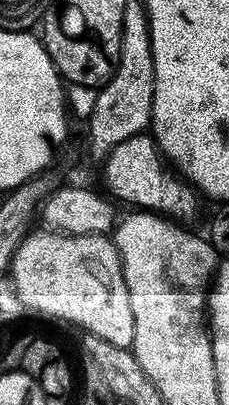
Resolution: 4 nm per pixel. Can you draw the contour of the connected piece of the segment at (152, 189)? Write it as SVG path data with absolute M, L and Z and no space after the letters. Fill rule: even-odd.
M151 134L126 137L122 145L114 145L107 159L103 160L102 167L104 167L104 183L109 191L107 194L113 200L121 199L124 203L132 203L128 205L133 208L163 215L173 221L192 219L200 211L201 196L191 183L181 178L169 166Z

